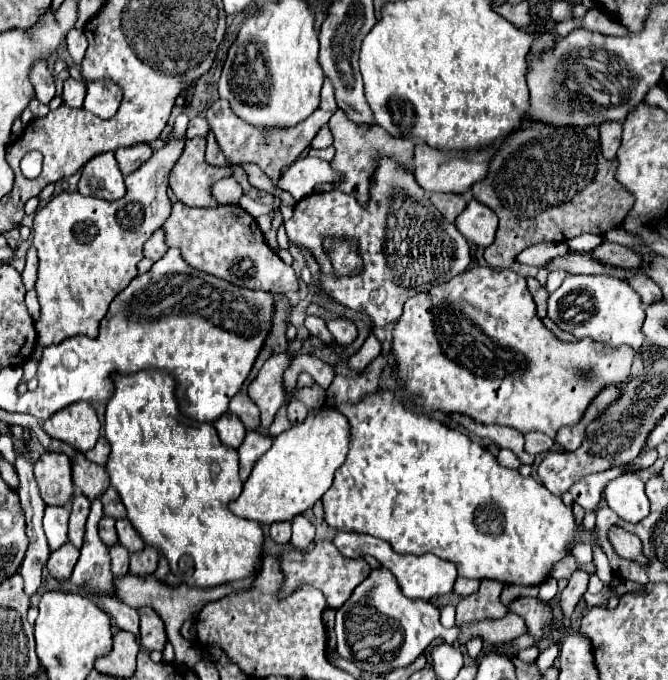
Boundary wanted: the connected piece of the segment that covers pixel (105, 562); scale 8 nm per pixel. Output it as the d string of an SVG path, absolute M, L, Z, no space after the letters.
M95 498L91 504L91 514L87 518L87 532L81 556L69 578L69 582L75 588L87 586L99 592L109 592L111 588L113 574L109 570L109 548L101 542L97 534L97 522L101 520L101 516L103 516L103 502L101 498Z

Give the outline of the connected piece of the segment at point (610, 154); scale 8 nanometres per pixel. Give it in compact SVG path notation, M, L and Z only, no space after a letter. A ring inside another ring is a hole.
M603 122L599 126L601 130L601 150L607 160L613 160L617 156L617 150L621 146L621 132L623 122Z

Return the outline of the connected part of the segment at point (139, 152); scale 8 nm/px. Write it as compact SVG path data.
M137 144L131 148L115 150L115 156L117 156L123 176L129 176L131 172L135 172L143 162L147 162L151 158L151 154L153 154L153 150L149 144Z

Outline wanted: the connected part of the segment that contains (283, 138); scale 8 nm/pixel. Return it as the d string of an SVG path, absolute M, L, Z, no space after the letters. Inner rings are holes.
M325 78L323 82L323 90L321 90L321 104L319 108L301 124L293 126L293 128L279 128L279 130L273 130L273 128L255 128L247 122L243 122L241 118L237 118L227 100L217 100L213 102L209 108L207 108L207 124L209 128L213 130L217 142L219 142L219 148L223 150L225 158L231 162L231 166L235 164L245 164L245 162L251 162L251 164L257 164L273 182L277 182L277 176L281 174L281 170L285 166L291 166L303 152L305 148L311 144L313 136L317 134L317 130L329 122L331 114L337 110L337 102L335 102L335 92L333 92L333 84L331 80Z

